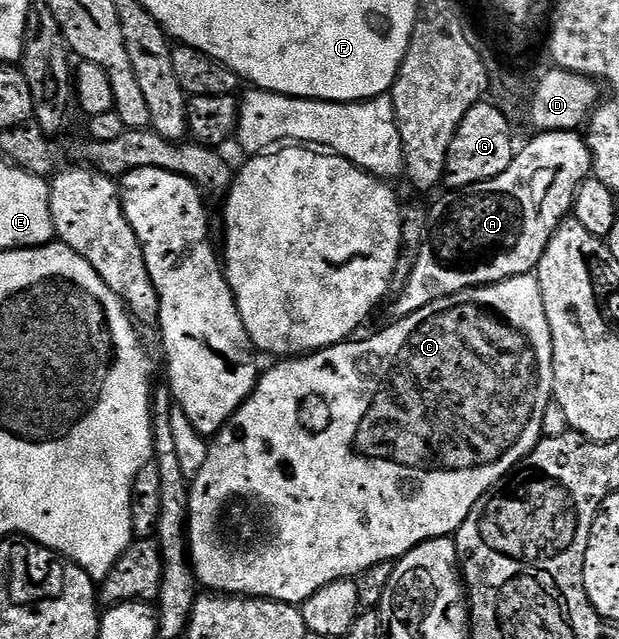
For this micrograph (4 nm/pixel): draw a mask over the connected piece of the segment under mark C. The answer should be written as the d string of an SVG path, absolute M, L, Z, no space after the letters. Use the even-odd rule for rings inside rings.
M535 274L504 279L487 287L471 287L462 293L442 297L418 309L418 313L410 313L410 317L389 324L385 331L369 339L357 338L321 351L299 357L284 357L273 362L276 364L257 378L256 388L215 435L214 442L208 448L206 465L191 476L188 488L186 546L192 572L196 574L196 582L201 588L228 597L277 599L280 603L293 605L305 603L314 593L318 593L318 589L322 589L322 585L330 585L339 579L352 579L387 559L398 561L407 551L413 551L419 543L425 543L428 539L451 536L462 521L466 521L476 502L536 448L544 435L544 414L554 396L552 334ZM459 395L468 395L468 424L461 431L452 427L456 419L448 415L448 407L459 405ZM395 479L404 486L408 495L388 495L392 491L388 483Z

